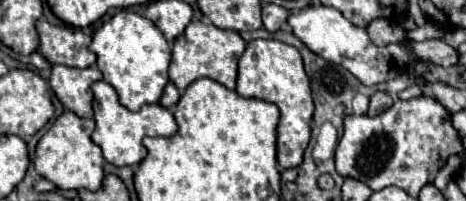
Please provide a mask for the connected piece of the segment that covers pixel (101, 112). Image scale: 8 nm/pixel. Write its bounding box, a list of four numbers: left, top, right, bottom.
[91,80,177,166]

